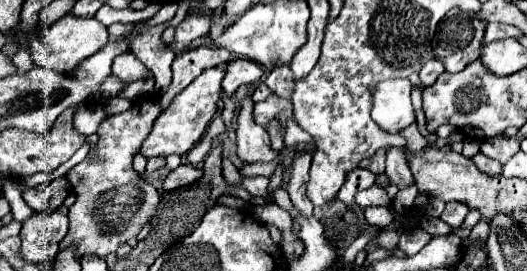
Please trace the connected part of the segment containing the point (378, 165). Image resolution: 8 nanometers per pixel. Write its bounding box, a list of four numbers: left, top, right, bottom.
[368,148,386,175]

